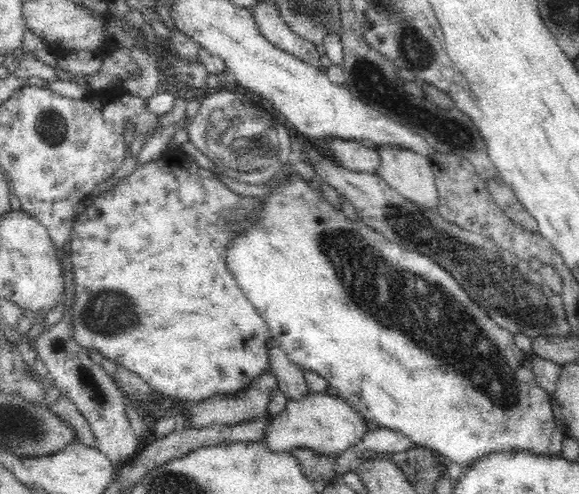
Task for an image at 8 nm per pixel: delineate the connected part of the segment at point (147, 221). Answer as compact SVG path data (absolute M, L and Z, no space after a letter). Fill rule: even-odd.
M167 148L163 155L152 162L145 163L145 165L137 165L135 170L129 176L123 177L113 189L103 192L101 195L93 199L91 206L87 206L83 212L77 215L77 219L74 220L74 225L72 227L72 232L70 233L71 238L71 258L73 264L73 277L75 279L75 305L73 305L73 340L79 344L81 347L85 347L88 350L95 349L97 352L101 352L103 356L107 359L115 361L119 366L125 367L128 371L135 373L138 377L143 378L149 386L151 386L154 391L163 392L165 395L171 395L178 400L189 400L190 402L203 401L203 399L213 398L215 395L236 395L251 386L251 383L262 374L265 374L270 369L269 364L269 348L267 348L267 339L271 339L272 335L269 332L269 326L267 322L261 317L261 314L257 313L256 308L249 302L248 297L244 295L244 292L239 288L239 285L235 283L235 277L233 273L229 273L227 269L227 261L225 261L225 253L227 253L227 247L231 243L231 239L235 239L237 235L245 235L253 223L256 223L257 219L261 219L261 203L264 199L259 199L253 196L243 196L239 193L235 193L231 189L227 188L219 178L217 178L216 173L211 172L209 169L202 168L198 166L191 158L183 152L181 149Z

